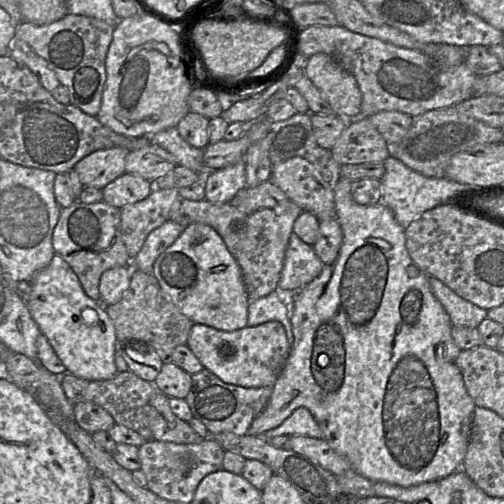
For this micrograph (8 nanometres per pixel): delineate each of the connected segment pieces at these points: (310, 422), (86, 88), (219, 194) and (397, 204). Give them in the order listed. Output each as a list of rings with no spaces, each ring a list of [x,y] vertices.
[[[299,407],[295,409],[292,412],[292,414],[281,425],[267,431],[263,435],[258,435],[258,436],[262,436],[263,439],[269,440],[273,437],[281,436],[281,435],[283,436],[303,435],[316,439],[322,438],[322,432],[318,422],[315,420],[312,413],[305,407]]]
[[[67,14],[47,25],[22,21],[16,26],[16,38],[25,41],[45,59],[69,93],[69,104],[90,116],[98,115],[106,82],[105,60],[115,26],[83,15]]]
[[[244,159],[216,171],[207,171],[204,179],[205,199],[224,204],[246,187],[246,169]]]
[[[391,156],[383,163],[385,172],[379,180],[381,185],[381,202],[392,210],[396,221],[405,229],[425,211],[443,204],[457,191],[470,186],[448,178],[426,177]]]

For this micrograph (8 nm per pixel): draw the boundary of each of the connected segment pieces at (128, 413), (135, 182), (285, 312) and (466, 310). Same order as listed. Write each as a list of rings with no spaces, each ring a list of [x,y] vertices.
[[[130,370],[118,372],[113,378],[107,380],[91,381],[71,373],[64,374],[60,380],[65,395],[73,405],[83,401],[95,403],[105,409],[113,417],[116,424],[124,425],[137,432],[142,436],[144,442],[153,439],[143,409],[158,391],[153,382],[143,380]]]
[[[124,173],[102,189],[103,201],[121,209],[145,199],[154,188],[152,182],[138,175]]]
[[[278,289],[267,296],[250,301],[248,306],[247,326],[255,327],[269,321],[280,322],[285,328],[289,344],[293,343],[290,302],[280,296]]]
[[[429,276],[429,283],[434,296],[449,315],[452,326],[476,328],[487,317],[488,310],[463,299],[439,279]]]

